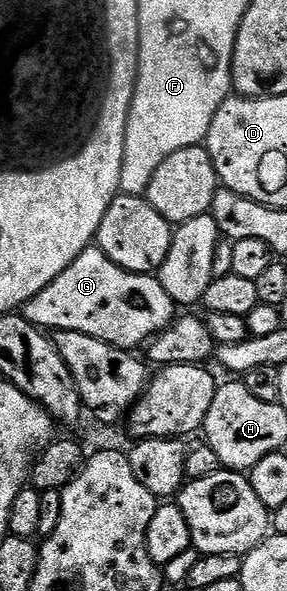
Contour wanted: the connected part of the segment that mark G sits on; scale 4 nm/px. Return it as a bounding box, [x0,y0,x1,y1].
[23,247,175,351]

